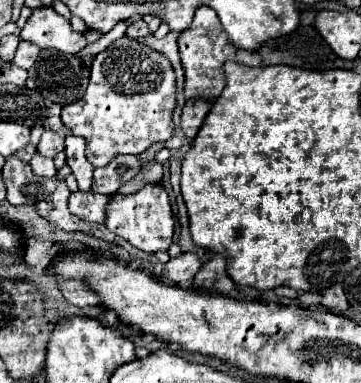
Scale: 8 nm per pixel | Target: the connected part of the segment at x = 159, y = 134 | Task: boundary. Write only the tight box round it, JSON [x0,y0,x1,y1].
[61,37,175,167]

